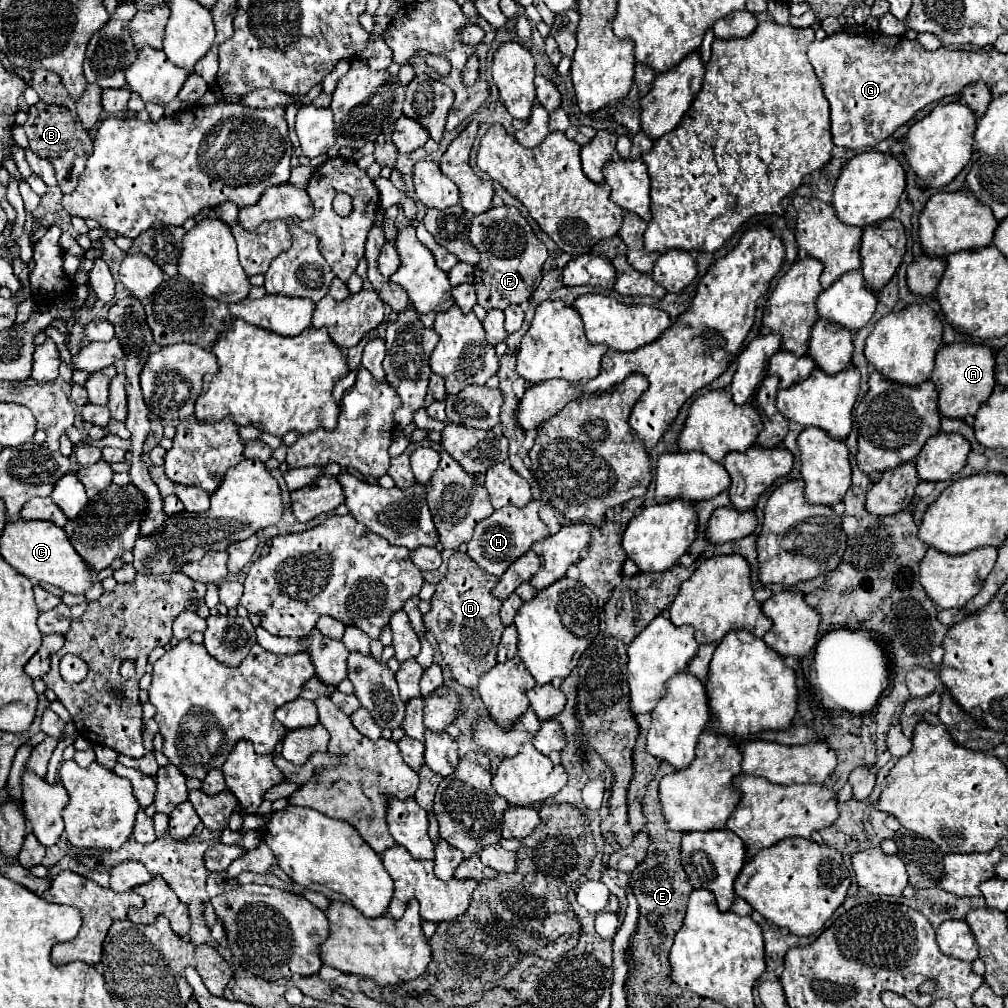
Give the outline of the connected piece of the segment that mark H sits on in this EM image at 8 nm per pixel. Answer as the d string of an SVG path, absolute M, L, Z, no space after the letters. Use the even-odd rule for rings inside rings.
M532 500L524 508L506 506L506 508L494 510L494 514L490 518L476 524L466 552L470 554L470 558L474 558L474 562L478 562L478 566L482 566L482 570L500 578L504 574L506 566L510 566L510 562L514 562L516 558L520 558L520 554L530 550L532 542L548 538L548 526L542 522L542 518L538 514L542 506L544 506L544 502Z

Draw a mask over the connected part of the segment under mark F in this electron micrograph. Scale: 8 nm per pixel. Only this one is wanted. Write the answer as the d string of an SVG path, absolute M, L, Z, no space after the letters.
M500 206L474 216L470 242L480 250L480 262L474 266L474 282L478 284L474 286L478 292L478 304L484 310L504 310L510 304L522 304L530 298L532 290L538 288L538 282L542 278L542 264L548 258L548 250L534 236L530 224L518 208Z

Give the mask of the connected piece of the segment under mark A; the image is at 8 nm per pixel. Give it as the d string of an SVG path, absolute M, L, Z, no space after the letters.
M948 344L942 346L936 354L936 366L930 378L938 390L938 412L948 418L966 418L974 416L976 410L990 398L996 380L994 380L994 356L988 346L978 344Z

